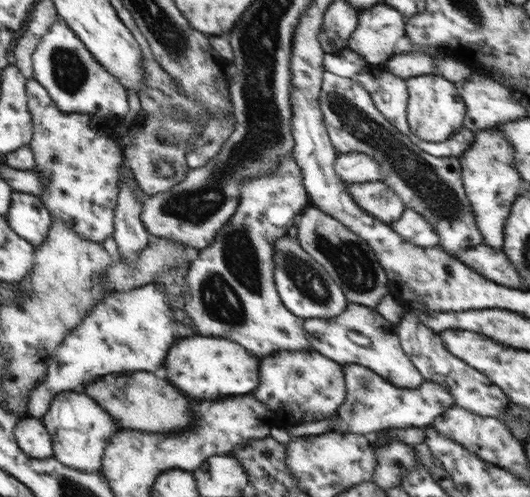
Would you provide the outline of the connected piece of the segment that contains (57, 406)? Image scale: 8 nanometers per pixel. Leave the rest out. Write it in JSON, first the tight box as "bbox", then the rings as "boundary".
{"bbox":[42,392,123,472],"boundary":[[[62,392],[57,394],[51,410],[42,419],[53,434],[55,457],[71,468],[85,472],[100,472],[113,437],[123,427],[96,398],[88,392]]]}

